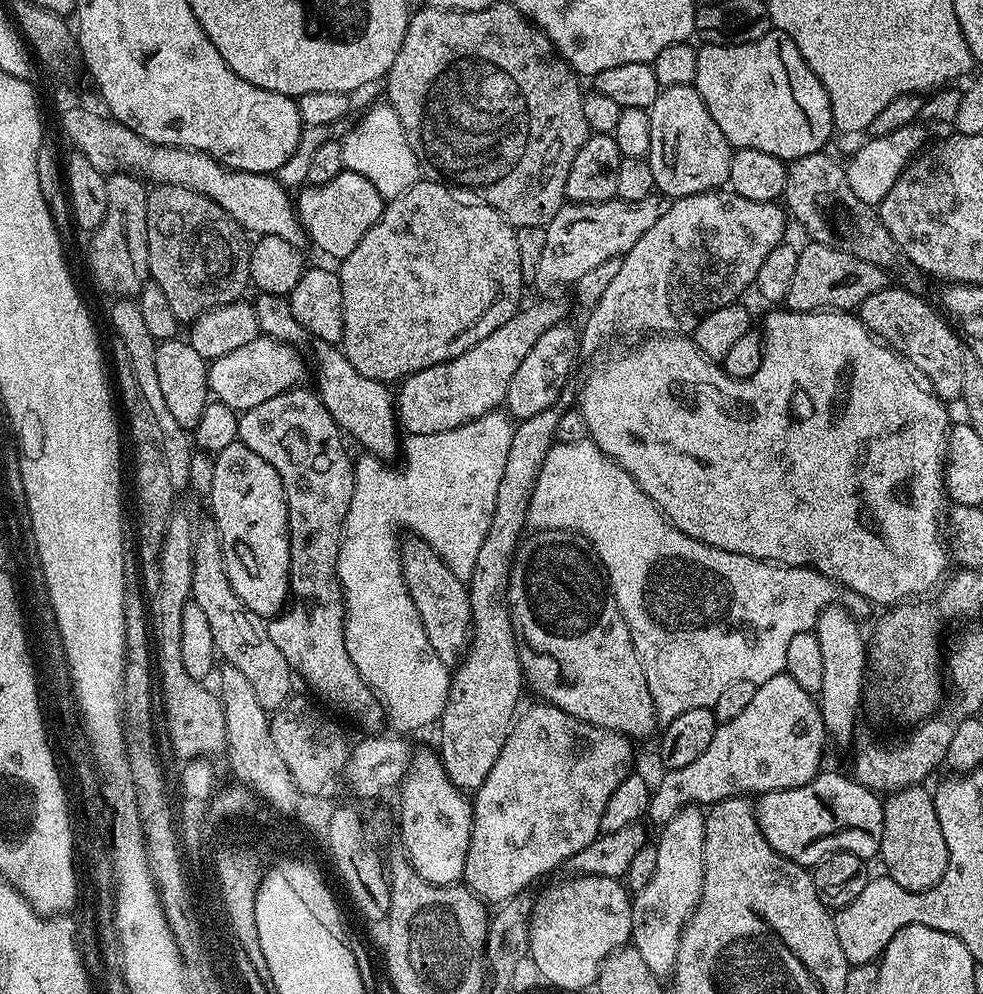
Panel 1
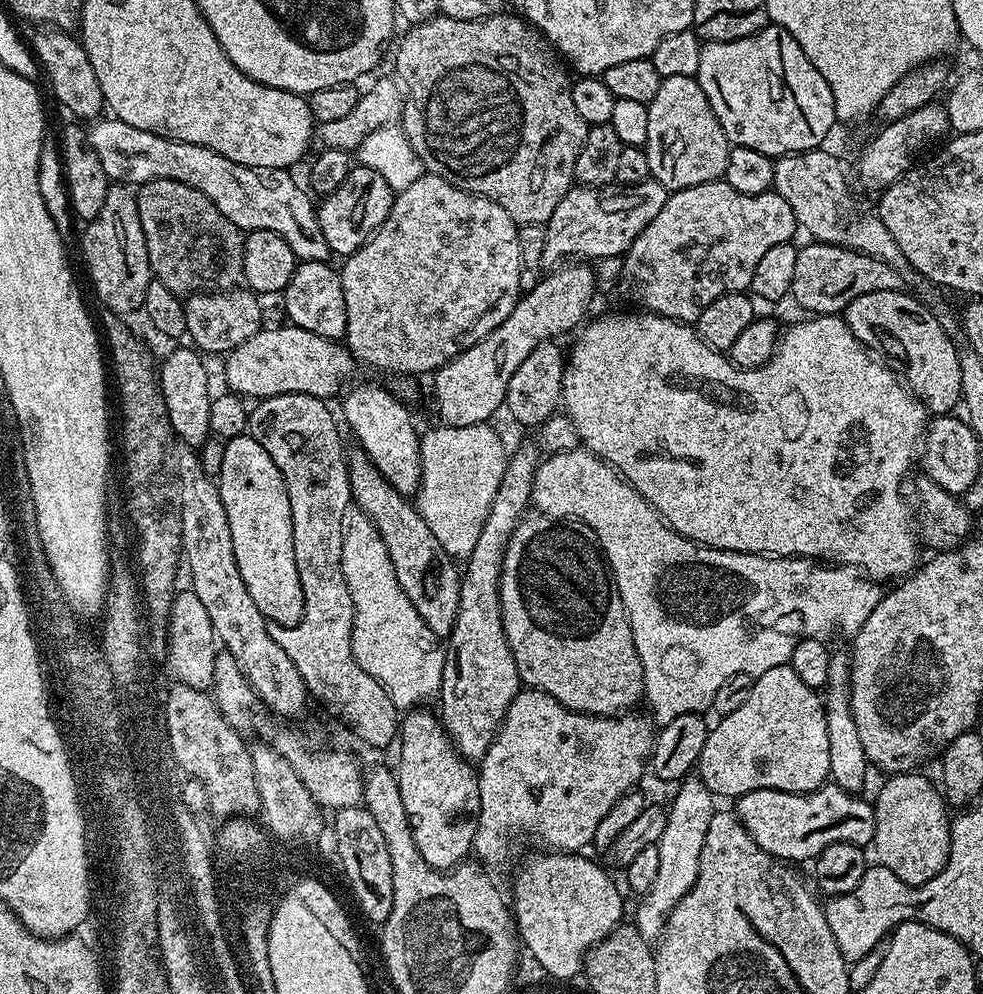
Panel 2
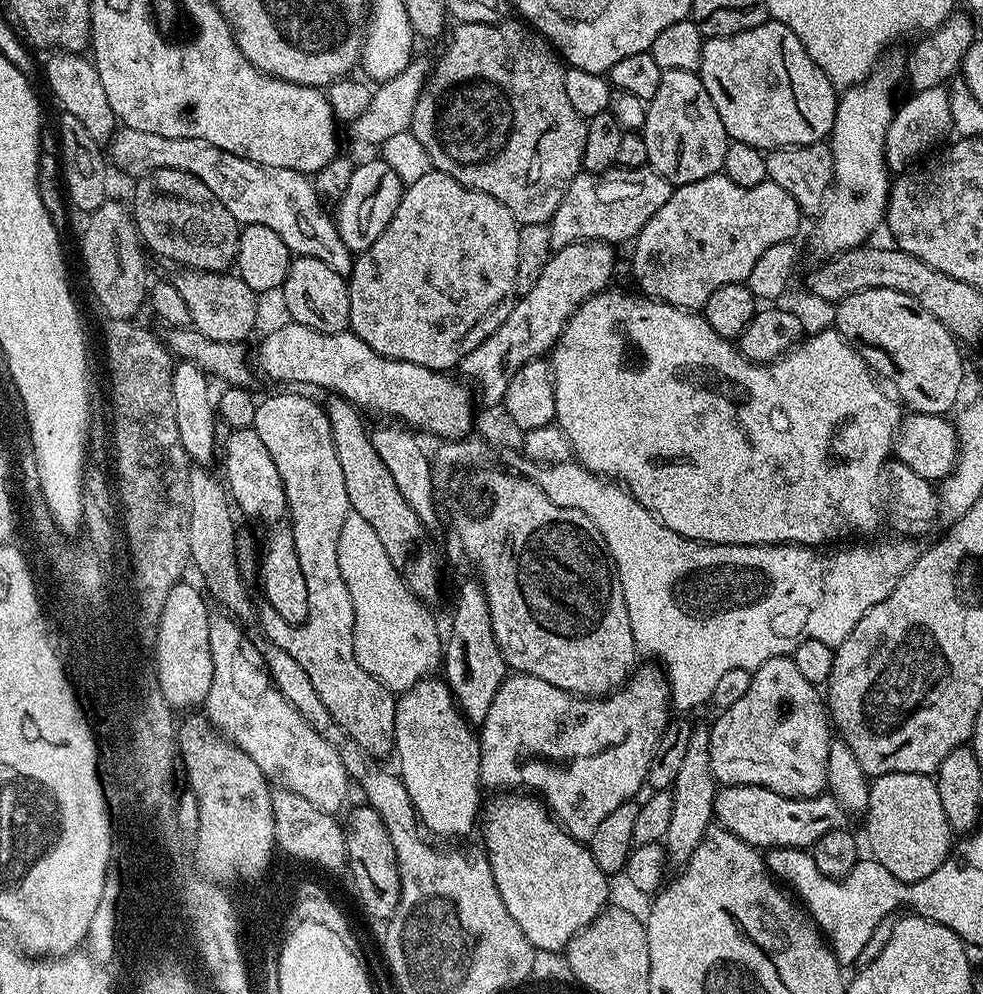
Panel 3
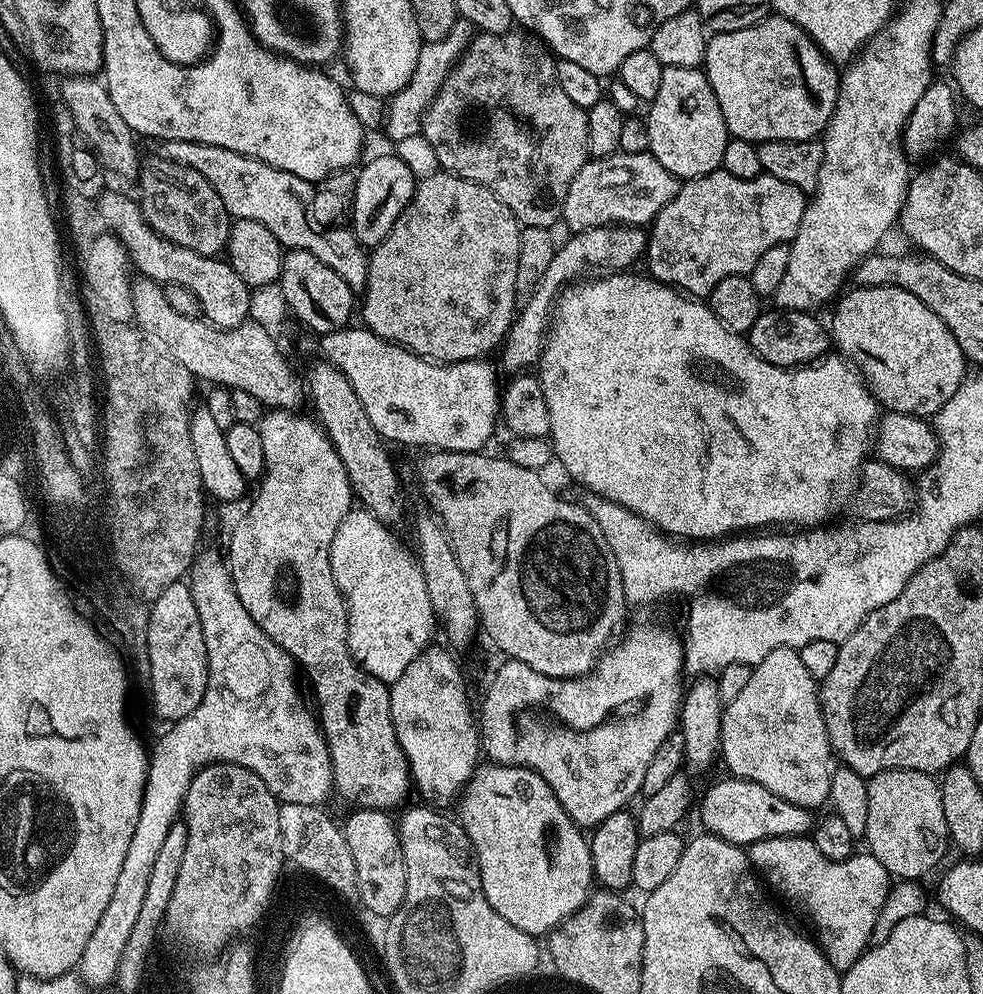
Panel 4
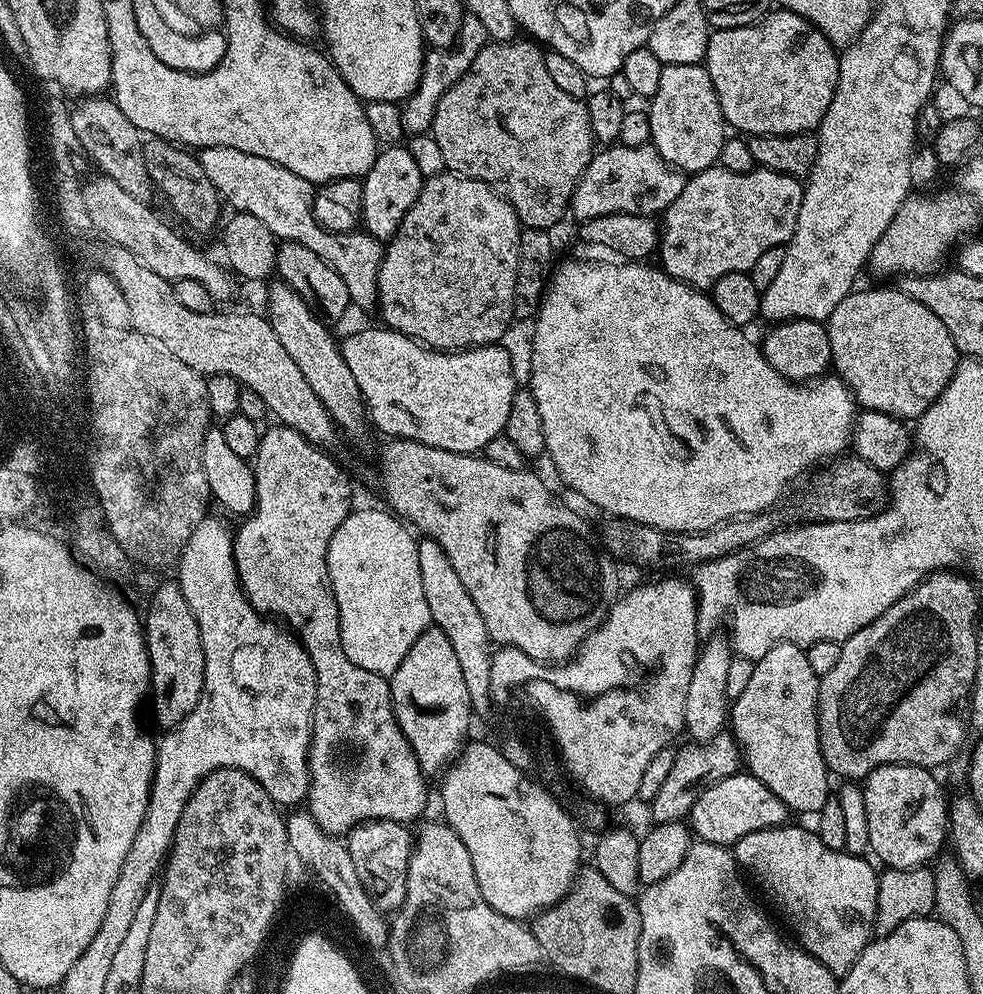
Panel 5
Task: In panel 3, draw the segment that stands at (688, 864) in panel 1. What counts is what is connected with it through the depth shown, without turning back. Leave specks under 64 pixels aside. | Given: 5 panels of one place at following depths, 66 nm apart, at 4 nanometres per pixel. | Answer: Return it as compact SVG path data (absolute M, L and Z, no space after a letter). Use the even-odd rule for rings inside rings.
M693 727L690 738L690 750L686 750L686 759L678 769L678 778L671 787L672 813L670 814L670 830L666 830L663 845L668 850L668 859L673 865L682 866L698 850L698 842L706 834L713 823L712 807L716 801L718 785L710 770L710 754L708 753L707 727Z

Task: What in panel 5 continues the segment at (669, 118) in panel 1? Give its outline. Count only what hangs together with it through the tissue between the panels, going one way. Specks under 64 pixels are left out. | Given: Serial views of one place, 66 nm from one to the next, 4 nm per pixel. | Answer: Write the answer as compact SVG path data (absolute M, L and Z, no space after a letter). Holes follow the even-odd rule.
M703 63L686 66L665 64L658 85L658 94L650 97L649 104L652 105L647 105L646 111L650 118L650 134L652 135L650 143L667 164L677 168L679 172L695 174L713 167L719 161L726 139L726 125L722 106L718 106L718 94L714 90L714 82L710 82L710 74Z

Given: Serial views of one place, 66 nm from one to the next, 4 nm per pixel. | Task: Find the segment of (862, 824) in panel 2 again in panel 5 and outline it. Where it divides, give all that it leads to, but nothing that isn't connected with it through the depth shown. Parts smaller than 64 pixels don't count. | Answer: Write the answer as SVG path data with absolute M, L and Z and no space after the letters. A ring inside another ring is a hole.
M741 770L730 778L714 782L698 797L690 813L690 828L701 840L734 846L738 838L746 838L746 834L754 834L754 830L781 827L787 816L790 816L790 809L784 805L782 798L778 798L774 790L762 786L758 778Z

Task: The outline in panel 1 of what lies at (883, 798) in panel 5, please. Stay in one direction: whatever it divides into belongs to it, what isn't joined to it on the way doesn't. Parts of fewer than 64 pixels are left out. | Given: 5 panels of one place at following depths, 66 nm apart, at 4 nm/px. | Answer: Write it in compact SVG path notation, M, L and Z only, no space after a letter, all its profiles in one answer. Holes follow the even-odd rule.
M927 787L903 788L891 793L883 801L884 825L879 859L884 859L883 871L898 886L911 892L925 892L933 888L946 874L948 851L946 838L942 838L942 826L938 822L933 793Z

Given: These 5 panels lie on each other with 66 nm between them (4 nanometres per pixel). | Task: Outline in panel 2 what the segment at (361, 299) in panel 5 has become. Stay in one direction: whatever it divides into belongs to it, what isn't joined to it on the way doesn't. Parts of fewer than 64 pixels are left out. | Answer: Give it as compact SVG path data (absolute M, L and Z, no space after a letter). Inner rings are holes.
M115 118L104 119L97 119L93 123L97 124L88 128L88 141L94 146L94 154L98 154L98 162L102 162L102 170L106 170L109 181L132 186L162 178L186 182L202 190L202 194L206 194L206 198L210 198L210 202L214 202L234 226L248 232L270 230L286 238L286 246L294 250L297 261L329 259L317 205L303 187L300 189L296 185L289 169L255 168L230 162L230 158L222 158L222 154L201 144L150 134L138 130L138 126L126 126L126 122Z

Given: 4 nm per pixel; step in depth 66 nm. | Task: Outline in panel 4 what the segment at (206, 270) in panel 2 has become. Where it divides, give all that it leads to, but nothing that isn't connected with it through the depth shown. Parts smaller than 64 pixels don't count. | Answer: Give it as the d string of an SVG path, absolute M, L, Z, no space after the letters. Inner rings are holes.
M153 154L141 163L138 183L140 209L159 236L202 256L219 257L227 249L232 220L214 186L210 186L198 170Z

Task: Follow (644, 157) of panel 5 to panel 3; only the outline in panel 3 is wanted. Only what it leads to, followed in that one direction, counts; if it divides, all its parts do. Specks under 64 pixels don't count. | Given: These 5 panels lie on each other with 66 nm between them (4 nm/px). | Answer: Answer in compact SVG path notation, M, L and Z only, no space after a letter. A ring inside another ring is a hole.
M650 166L642 168L611 168L610 171L586 172L581 170L570 182L566 198L552 215L553 249L577 244L579 240L602 240L605 244L620 246L623 240L631 241L662 206L672 197L674 185Z

